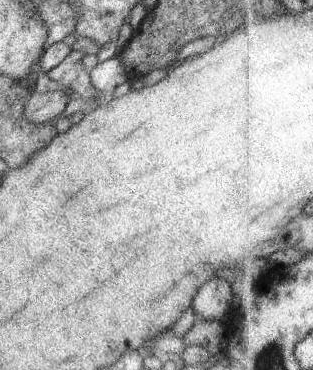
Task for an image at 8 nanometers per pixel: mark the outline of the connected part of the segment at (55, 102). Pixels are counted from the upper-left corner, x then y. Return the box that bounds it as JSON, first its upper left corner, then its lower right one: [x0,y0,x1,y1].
[25,89,74,124]

